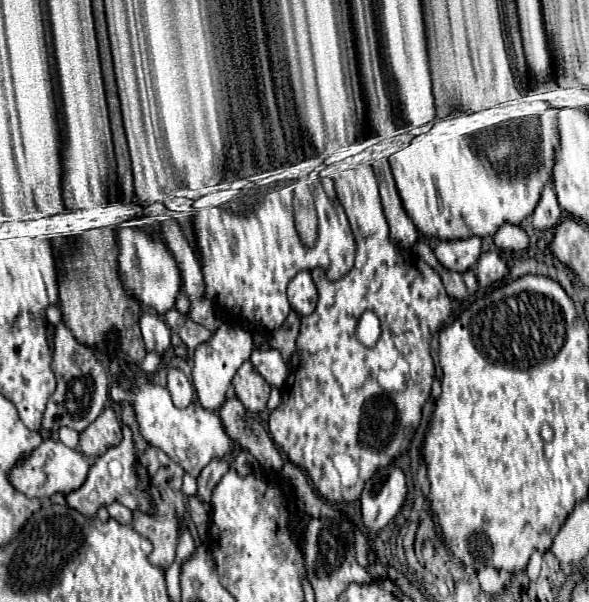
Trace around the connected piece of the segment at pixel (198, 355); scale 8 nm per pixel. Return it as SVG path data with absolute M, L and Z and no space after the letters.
M224 323L220 325L212 339L198 345L198 349L194 351L194 369L192 369L192 383L196 387L196 395L198 401L204 409L214 409L218 411L222 407L222 401L226 401L226 393L232 385L232 377L236 375L238 367L250 359L250 353L254 349L254 341L252 335L248 331L244 331L240 325L236 323Z

